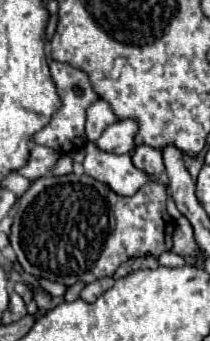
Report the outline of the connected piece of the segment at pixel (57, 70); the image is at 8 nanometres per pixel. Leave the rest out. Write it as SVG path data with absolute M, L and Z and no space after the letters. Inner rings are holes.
M52 61L50 73L52 73L56 89L62 97L62 107L52 115L52 121L38 135L34 135L34 141L66 155L66 153L82 149L83 145L87 143L85 135L86 109L88 109L88 105L92 105L98 99L98 95L92 91L92 85L90 85L86 73L82 73L80 69L76 69L68 63Z

